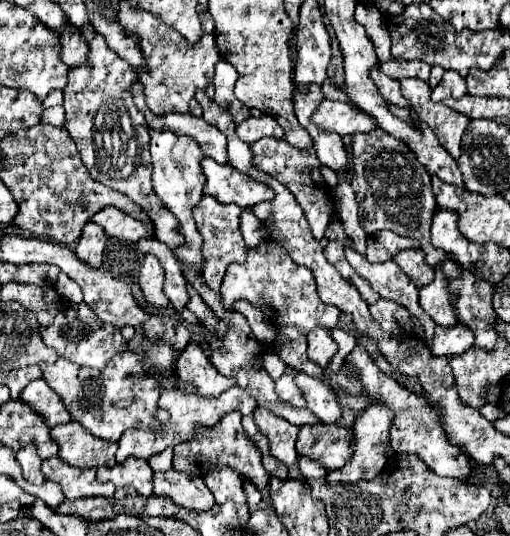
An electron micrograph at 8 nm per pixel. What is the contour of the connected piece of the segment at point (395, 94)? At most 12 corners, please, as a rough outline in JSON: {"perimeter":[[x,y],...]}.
{"perimeter":[[373,69],[373,81],[379,93],[397,107],[411,109],[401,95],[399,81]]}

